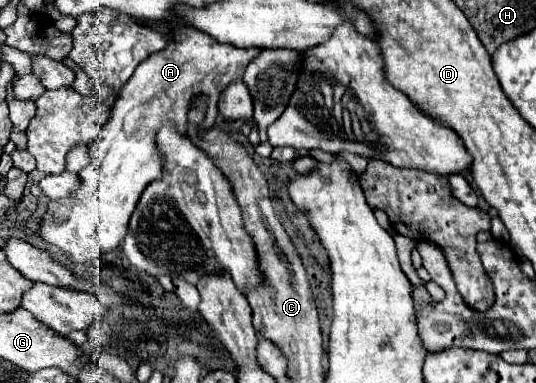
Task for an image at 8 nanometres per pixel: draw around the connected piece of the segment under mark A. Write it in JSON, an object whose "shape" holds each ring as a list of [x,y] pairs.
{"shape":[[[179,21],[177,29],[171,31],[171,35],[169,35],[169,45],[157,53],[151,53],[145,61],[141,61],[137,65],[137,69],[133,71],[131,79],[119,89],[109,121],[105,123],[105,127],[101,127],[99,137],[91,143],[91,155],[93,155],[91,163],[79,171],[81,189],[77,193],[73,193],[69,199],[59,199],[59,201],[49,203],[49,209],[47,209],[47,213],[41,221],[41,229],[39,229],[41,237],[47,243],[57,245],[63,253],[67,253],[77,263],[93,261],[101,253],[113,251],[127,233],[129,219],[135,211],[135,205],[139,203],[143,189],[151,181],[161,177],[163,159],[157,149],[157,131],[161,129],[161,125],[173,123],[177,133],[187,135],[187,113],[191,109],[191,103],[197,97],[207,97],[207,111],[205,111],[201,129],[211,129],[217,123],[217,115],[219,115],[219,111],[217,111],[219,95],[235,79],[243,77],[245,67],[249,65],[249,61],[253,61],[253,57],[257,57],[259,51],[261,49],[237,49],[235,45],[219,43],[213,37],[209,37],[207,33],[201,33],[199,29],[193,29],[189,25],[183,25],[183,21]]]}

